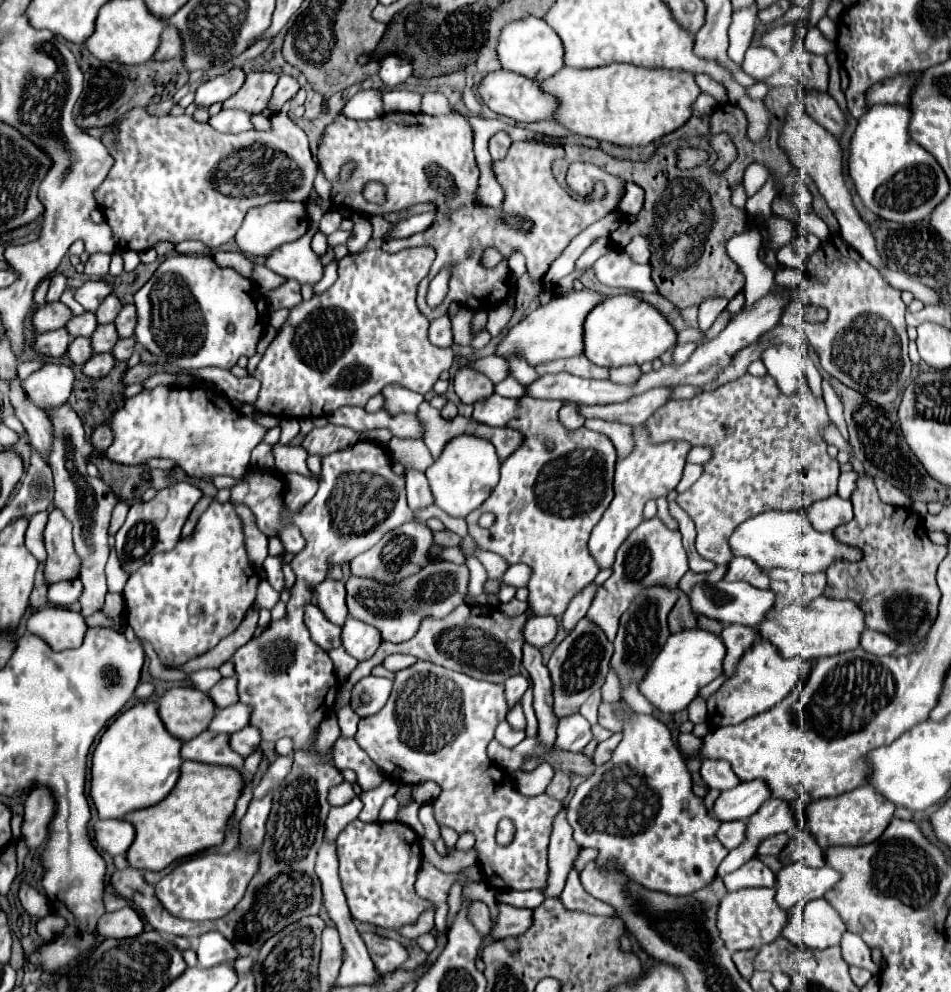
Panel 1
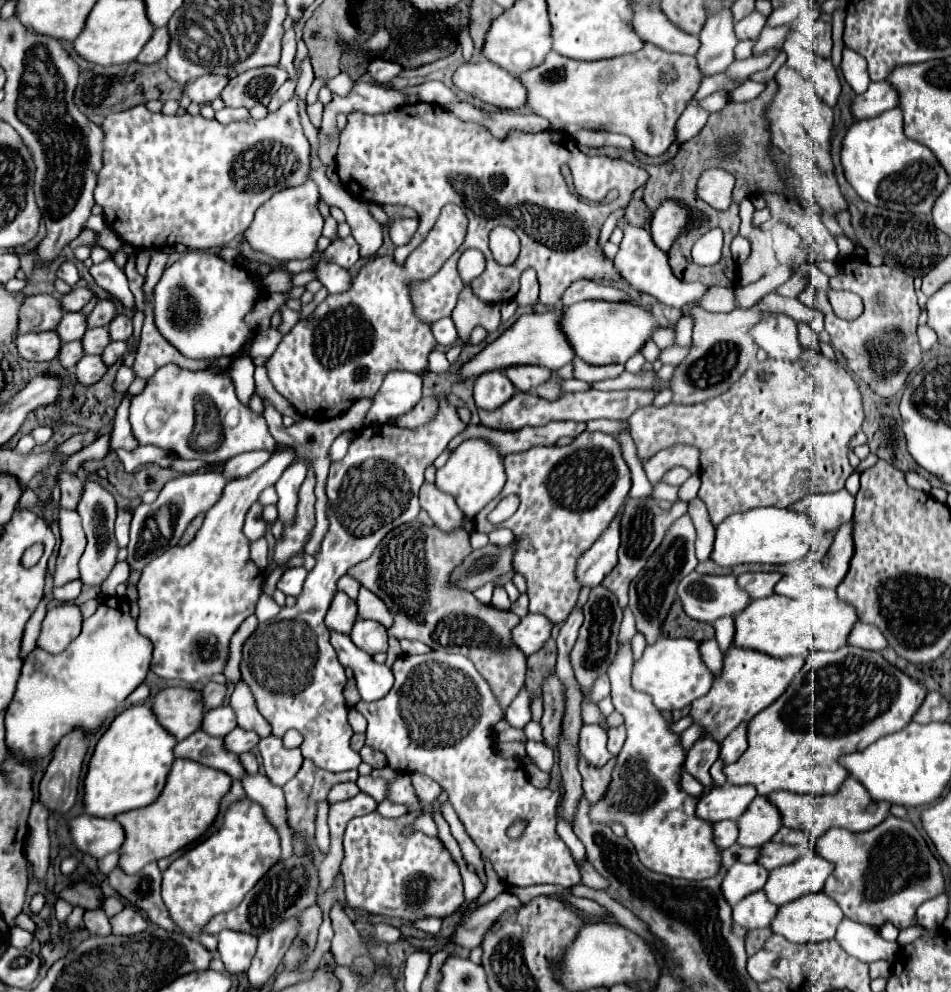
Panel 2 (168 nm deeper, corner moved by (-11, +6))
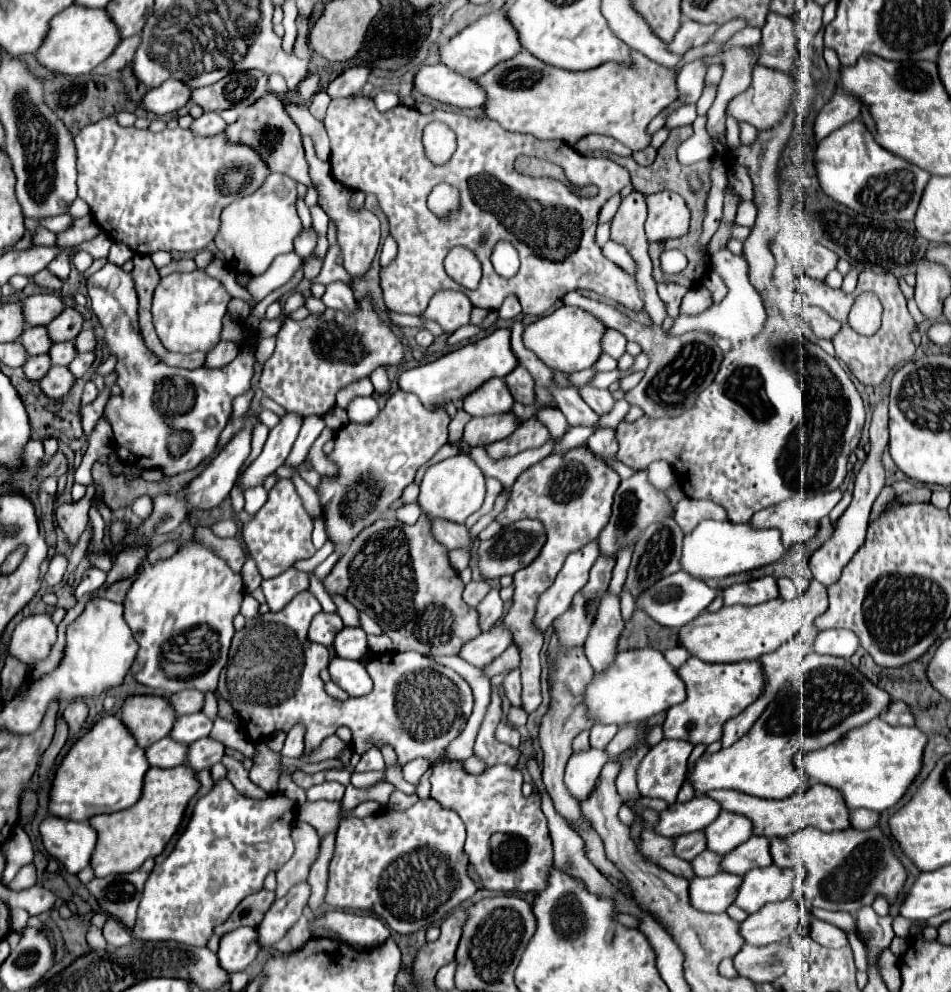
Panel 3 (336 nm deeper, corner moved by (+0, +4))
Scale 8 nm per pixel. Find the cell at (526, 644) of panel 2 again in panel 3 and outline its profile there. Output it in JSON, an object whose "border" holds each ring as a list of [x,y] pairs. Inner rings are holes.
{"border":[[[497,623],[497,625],[493,625],[493,629],[485,631],[479,637],[465,643],[459,657],[463,657],[465,661],[469,661],[477,667],[485,667],[493,659],[497,659],[497,655],[507,651],[513,643],[515,643],[515,639],[513,639],[513,635],[509,635],[509,629],[503,627],[503,623]]]}

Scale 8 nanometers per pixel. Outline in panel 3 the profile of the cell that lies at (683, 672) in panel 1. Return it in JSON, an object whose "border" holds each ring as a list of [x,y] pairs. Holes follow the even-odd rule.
{"border":[[[645,647],[641,651],[621,651],[609,671],[595,675],[593,683],[585,691],[585,703],[595,723],[627,725],[633,721],[649,719],[673,705],[687,699],[685,683],[677,675],[677,669],[665,659],[659,649]]]}

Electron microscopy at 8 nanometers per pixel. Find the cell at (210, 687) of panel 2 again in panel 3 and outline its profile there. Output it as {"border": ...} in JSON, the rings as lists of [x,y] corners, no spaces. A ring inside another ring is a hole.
{"border":[[[179,691],[169,697],[173,703],[177,715],[187,715],[187,713],[197,713],[203,709],[203,693],[201,691]]]}

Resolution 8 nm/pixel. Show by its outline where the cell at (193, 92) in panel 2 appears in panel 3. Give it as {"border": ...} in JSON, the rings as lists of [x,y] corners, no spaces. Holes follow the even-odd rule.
{"border":[[[167,79],[163,85],[147,91],[143,107],[157,115],[167,115],[183,109],[191,99],[191,87],[179,79]]]}

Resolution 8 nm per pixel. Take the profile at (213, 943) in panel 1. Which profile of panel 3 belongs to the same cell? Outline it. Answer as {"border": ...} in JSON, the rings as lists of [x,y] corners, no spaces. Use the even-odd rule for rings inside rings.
{"border":[[[239,927],[237,931],[231,931],[221,937],[217,957],[227,973],[237,973],[245,971],[249,963],[257,957],[257,953],[259,953],[259,943],[255,929]]]}

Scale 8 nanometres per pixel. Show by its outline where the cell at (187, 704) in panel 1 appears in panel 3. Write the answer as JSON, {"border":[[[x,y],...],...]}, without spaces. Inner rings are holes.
{"border":[[[133,695],[127,697],[121,719],[137,739],[139,747],[147,749],[155,741],[169,735],[177,715],[167,697],[159,695]]]}

